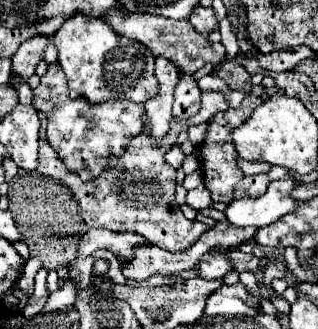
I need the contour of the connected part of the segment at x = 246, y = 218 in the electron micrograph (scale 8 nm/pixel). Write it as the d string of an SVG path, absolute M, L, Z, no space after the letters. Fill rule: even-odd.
M291 176L271 182L267 192L259 198L233 200L225 210L225 218L229 224L253 226L253 228L263 228L271 222L277 222L283 214L295 210L297 200L289 196L293 188L295 182L291 180Z

